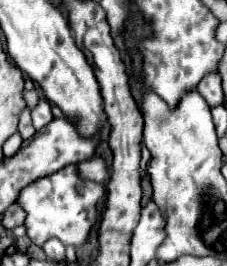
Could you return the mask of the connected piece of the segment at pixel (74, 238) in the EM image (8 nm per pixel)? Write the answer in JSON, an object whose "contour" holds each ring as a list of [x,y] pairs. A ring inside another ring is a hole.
{"contour":[[[70,164],[56,174],[38,178],[36,182],[24,186],[16,200],[26,212],[28,236],[36,246],[42,246],[48,238],[58,238],[62,244],[78,246],[86,240],[90,228],[102,212],[104,204],[104,186],[78,178],[76,166]]]}

